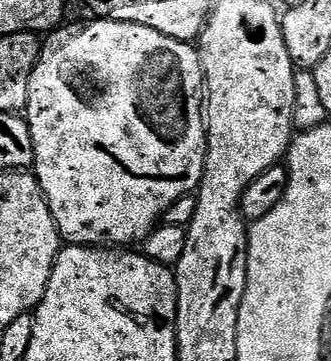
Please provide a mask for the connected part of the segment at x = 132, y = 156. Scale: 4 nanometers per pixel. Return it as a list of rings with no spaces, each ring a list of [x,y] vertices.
[[[89,20],[86,26],[69,26],[62,25],[60,28],[52,31],[44,39],[41,47],[41,55],[35,64],[35,68],[31,72],[31,80],[29,81],[29,103],[25,105],[23,114],[29,120],[31,128],[31,140],[35,144],[35,156],[33,157],[32,169],[37,176],[37,183],[41,186],[41,191],[45,194],[47,204],[51,208],[51,216],[57,225],[57,231],[61,233],[62,239],[70,246],[95,246],[98,248],[125,248],[129,242],[140,243],[152,230],[162,221],[167,208],[171,208],[171,204],[175,204],[175,200],[179,200],[183,196],[194,193],[201,184],[203,176],[203,168],[205,167],[205,135],[207,133],[207,95],[205,92],[205,77],[203,76],[203,68],[201,67],[201,58],[197,55],[196,49],[188,42],[180,42],[171,36],[163,36],[163,32],[155,32],[155,28],[147,28],[139,24],[127,24],[126,22],[107,22],[104,20]]]

